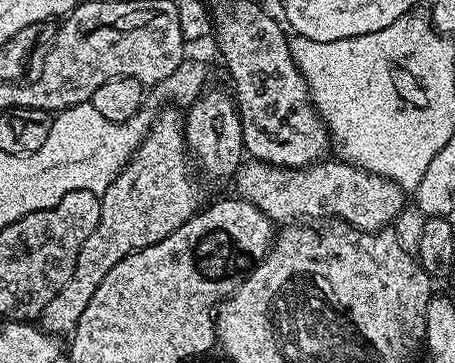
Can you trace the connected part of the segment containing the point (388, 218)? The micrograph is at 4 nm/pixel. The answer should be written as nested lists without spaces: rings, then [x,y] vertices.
[[[247,159],[239,166],[239,171],[233,178],[233,185],[239,188],[238,196],[242,200],[256,205],[272,223],[319,223],[322,222],[319,221],[322,217],[331,217],[327,219],[352,225],[354,229],[360,229],[366,233],[377,233],[386,230],[397,221],[399,214],[405,209],[404,190],[400,189],[394,181],[360,169],[358,165],[351,165],[342,159],[331,160],[324,159],[316,164],[307,165],[304,169],[286,169],[264,161]]]

